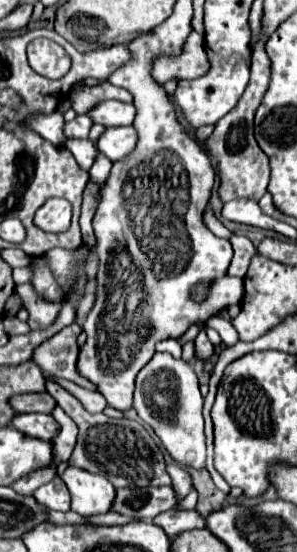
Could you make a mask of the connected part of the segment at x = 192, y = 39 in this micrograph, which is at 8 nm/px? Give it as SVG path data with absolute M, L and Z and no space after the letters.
M191 31L179 55L159 55L153 59L151 77L157 83L171 79L199 79L209 71L209 59L203 45L203 35Z

